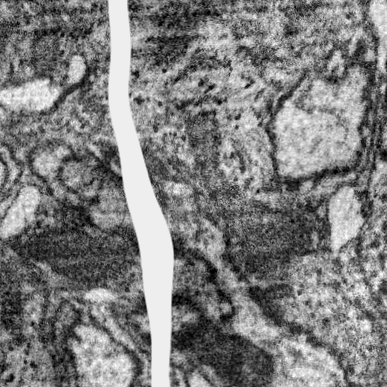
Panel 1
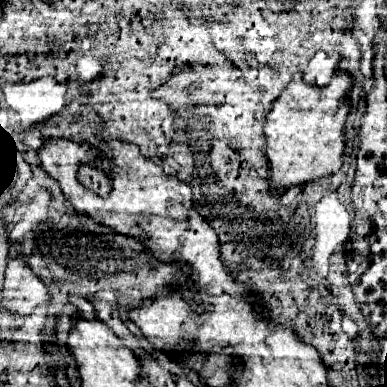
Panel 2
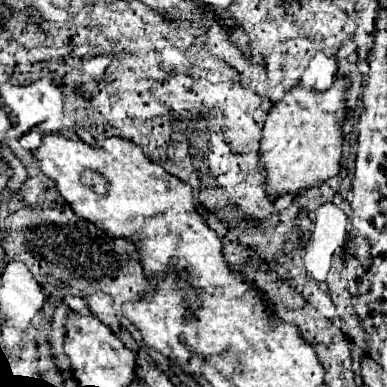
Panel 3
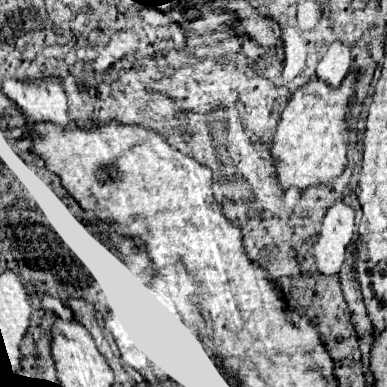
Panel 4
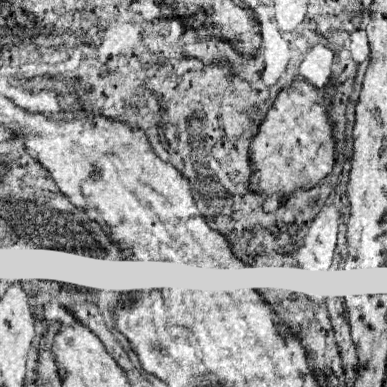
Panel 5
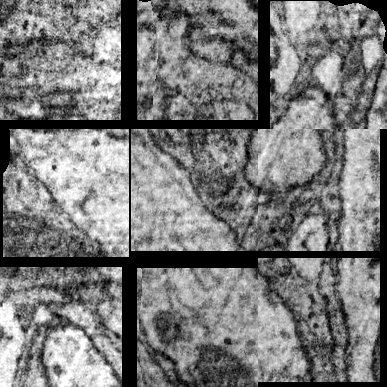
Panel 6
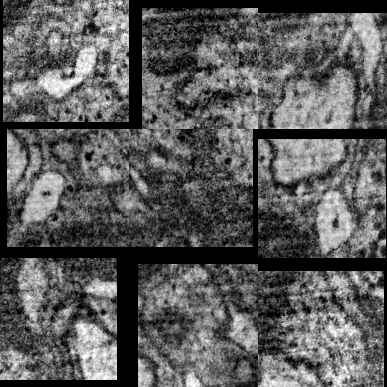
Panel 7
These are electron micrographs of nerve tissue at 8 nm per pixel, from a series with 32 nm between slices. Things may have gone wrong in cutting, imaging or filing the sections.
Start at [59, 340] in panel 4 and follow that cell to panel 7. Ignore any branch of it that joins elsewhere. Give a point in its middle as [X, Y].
[101, 367]

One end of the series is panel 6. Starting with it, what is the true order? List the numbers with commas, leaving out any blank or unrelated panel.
6, 5, 4, 3, 2, 1, 7

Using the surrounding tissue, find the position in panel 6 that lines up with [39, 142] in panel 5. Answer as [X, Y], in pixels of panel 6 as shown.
[41, 161]

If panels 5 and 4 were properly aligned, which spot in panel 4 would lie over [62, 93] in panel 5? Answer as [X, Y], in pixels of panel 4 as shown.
[68, 97]

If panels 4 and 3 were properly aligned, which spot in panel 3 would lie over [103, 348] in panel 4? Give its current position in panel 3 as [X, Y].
[120, 335]

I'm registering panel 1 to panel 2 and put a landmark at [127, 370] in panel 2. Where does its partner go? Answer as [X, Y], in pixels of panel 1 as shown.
[122, 370]

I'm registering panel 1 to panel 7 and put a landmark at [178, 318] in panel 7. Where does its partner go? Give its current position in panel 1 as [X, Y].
[183, 311]

